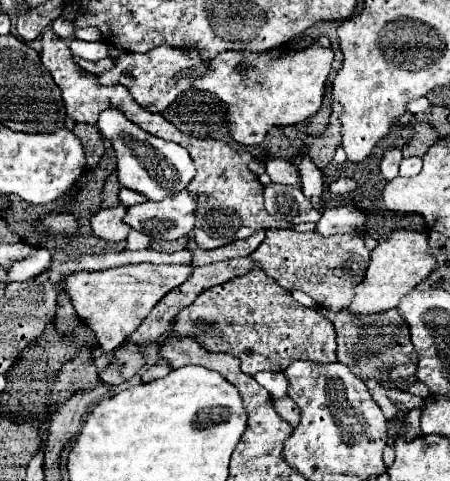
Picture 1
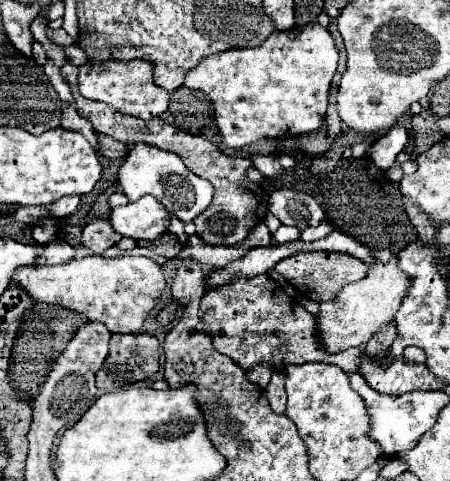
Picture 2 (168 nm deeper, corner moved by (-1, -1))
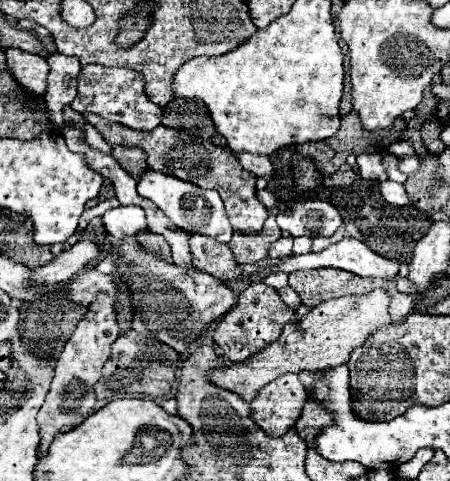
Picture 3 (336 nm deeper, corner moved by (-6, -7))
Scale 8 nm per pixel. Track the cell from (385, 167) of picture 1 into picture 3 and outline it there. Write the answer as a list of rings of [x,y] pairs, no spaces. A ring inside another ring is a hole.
[[[396,141],[396,143],[392,143],[392,145],[388,147],[388,151],[394,151],[398,157],[408,157],[408,155],[414,155],[414,153],[416,153],[414,147],[412,147],[410,143],[406,143],[406,141]]]

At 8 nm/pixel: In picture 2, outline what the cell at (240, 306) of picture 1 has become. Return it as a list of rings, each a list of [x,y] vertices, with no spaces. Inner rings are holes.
[[[259,275],[251,281],[235,281],[235,285],[227,285],[227,289],[207,291],[201,299],[199,319],[199,331],[211,335],[215,349],[233,359],[245,371],[261,361],[267,361],[273,369],[309,361],[327,361],[339,365],[347,373],[359,369],[361,349],[357,347],[355,351],[329,355],[319,347],[315,317],[293,297],[287,297],[283,287],[269,275]]]

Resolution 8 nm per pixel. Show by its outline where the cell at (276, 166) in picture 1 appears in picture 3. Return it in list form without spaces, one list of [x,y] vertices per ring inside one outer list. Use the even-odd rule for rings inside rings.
[[[242,153],[238,155],[240,159],[240,165],[246,169],[246,171],[252,171],[256,177],[268,177],[272,175],[272,163],[266,155],[250,155],[250,153]]]

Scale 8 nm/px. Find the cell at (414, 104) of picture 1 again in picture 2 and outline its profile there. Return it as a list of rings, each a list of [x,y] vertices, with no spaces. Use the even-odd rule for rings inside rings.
[[[400,125],[392,127],[387,135],[383,135],[371,149],[371,159],[381,171],[389,169],[395,163],[397,155],[403,151],[403,147],[409,141],[407,131],[395,131],[395,129],[405,128]]]

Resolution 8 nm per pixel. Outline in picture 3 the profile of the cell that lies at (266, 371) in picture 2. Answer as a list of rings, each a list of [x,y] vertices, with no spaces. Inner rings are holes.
[[[380,287],[370,291],[368,295],[358,295],[358,297],[352,295],[352,297],[338,297],[338,299],[324,301],[300,319],[296,329],[300,329],[302,335],[298,339],[294,339],[294,325],[286,325],[284,335],[280,335],[280,339],[268,345],[262,353],[254,355],[252,359],[246,359],[244,363],[230,363],[226,369],[212,371],[208,377],[218,387],[234,391],[242,399],[252,401],[264,385],[268,385],[282,373],[296,373],[302,369],[318,371],[318,369],[348,363],[350,353],[356,347],[362,347],[376,329],[390,325],[390,315],[388,315],[390,299],[392,299],[390,293],[384,287]]]

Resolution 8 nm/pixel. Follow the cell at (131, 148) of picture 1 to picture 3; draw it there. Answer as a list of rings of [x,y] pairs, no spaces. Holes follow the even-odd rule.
[[[148,169],[140,179],[138,179],[138,195],[144,199],[150,199],[160,211],[164,211],[170,221],[190,233],[200,233],[200,235],[208,235],[214,237],[220,243],[228,243],[232,237],[232,225],[224,213],[224,205],[222,205],[222,197],[218,191],[214,189],[200,189],[188,181],[176,179],[176,177],[168,177],[160,171],[152,171]]]

